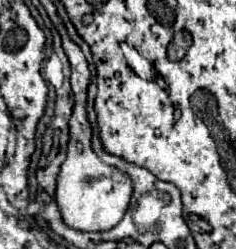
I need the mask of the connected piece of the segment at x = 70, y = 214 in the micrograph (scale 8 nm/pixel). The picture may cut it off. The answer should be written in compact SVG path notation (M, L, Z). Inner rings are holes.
M59 23L63 49L71 63L71 91L75 97L73 113L69 117L69 143L67 143L67 159L61 165L61 171L57 175L57 191L55 201L59 205L61 217L67 227L79 229L79 231L107 231L113 229L125 215L129 199L131 199L131 185L121 185L111 179L113 169L105 165L91 149L91 125L87 121L85 113L85 101L87 101L87 85L89 85L89 65L81 49L67 37L63 25Z

